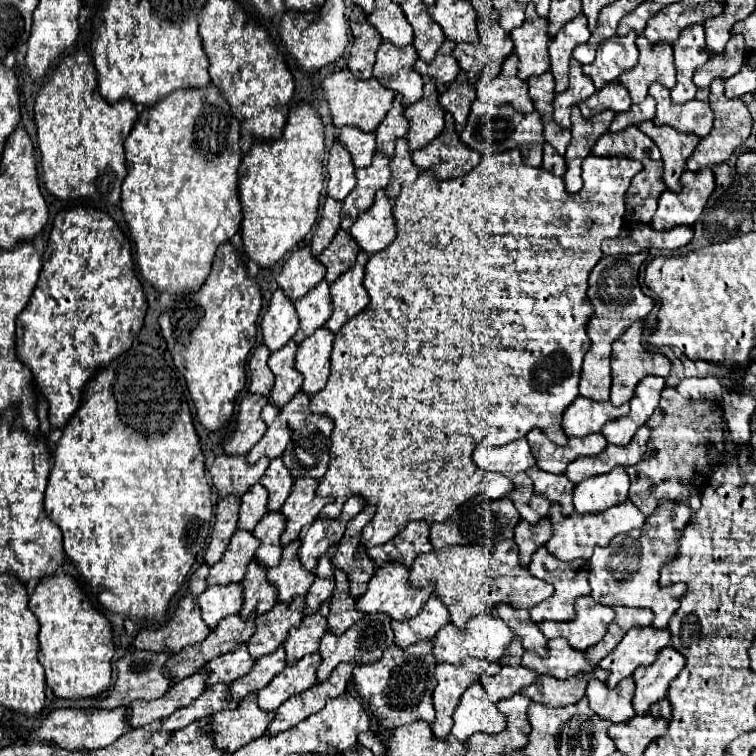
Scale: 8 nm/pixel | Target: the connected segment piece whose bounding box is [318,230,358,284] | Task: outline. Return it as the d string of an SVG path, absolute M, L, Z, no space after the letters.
M338 230L332 244L324 248L322 254L318 256L318 260L326 266L326 282L332 284L338 276L342 276L348 268L352 268L352 264L356 262L356 254L358 248L352 236L344 230Z

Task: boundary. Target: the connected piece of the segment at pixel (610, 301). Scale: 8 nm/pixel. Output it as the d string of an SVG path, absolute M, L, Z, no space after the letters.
M646 252L630 254L630 256L604 256L590 272L588 278L588 298L594 306L594 312L586 324L586 332L590 338L590 350L584 356L582 378L580 378L580 396L590 398L594 402L610 400L610 384L612 384L612 368L610 368L610 350L612 342L628 330L630 324L644 320L648 312L654 308L654 300L644 296L638 284L638 270L644 262Z

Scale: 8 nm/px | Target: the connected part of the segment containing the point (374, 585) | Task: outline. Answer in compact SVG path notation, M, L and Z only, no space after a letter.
M388 564L384 572L376 572L368 582L364 596L356 600L356 610L364 614L388 614L392 620L408 620L420 612L432 594L432 588L410 588L408 568Z

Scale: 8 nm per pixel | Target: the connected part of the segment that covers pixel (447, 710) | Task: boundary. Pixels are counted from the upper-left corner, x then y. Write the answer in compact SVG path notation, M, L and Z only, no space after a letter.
M438 664L436 682L438 682L434 690L436 720L432 724L432 734L440 740L446 740L450 736L452 714L460 702L460 696L474 680L470 680L468 664Z

